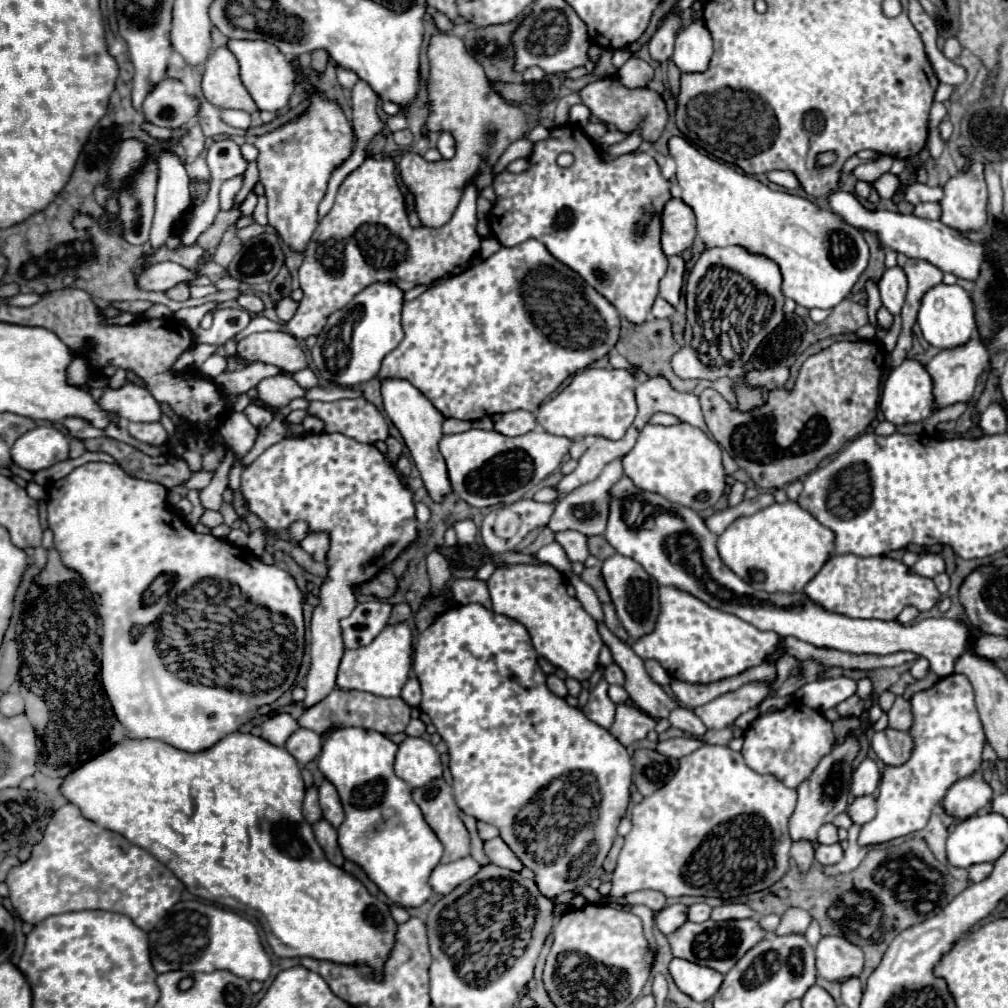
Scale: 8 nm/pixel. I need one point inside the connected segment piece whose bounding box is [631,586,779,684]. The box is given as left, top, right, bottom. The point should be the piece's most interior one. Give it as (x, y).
(694, 642)

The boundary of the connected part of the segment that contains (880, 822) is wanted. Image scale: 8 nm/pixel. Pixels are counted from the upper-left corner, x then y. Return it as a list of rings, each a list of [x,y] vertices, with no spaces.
[[[951,674],[941,678],[933,688],[915,694],[911,708],[915,716],[915,724],[909,730],[915,738],[913,754],[903,766],[885,766],[879,784],[877,814],[871,822],[861,826],[859,846],[883,844],[923,830],[949,786],[977,772],[983,762],[981,750],[985,734],[975,708],[973,688],[965,676]]]

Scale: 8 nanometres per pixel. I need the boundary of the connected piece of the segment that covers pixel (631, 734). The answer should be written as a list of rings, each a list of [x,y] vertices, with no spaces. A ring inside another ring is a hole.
[[[617,704],[615,720],[609,728],[609,732],[623,744],[631,746],[637,740],[643,740],[649,730],[655,728],[655,720],[647,716],[643,710],[631,706],[631,704]]]

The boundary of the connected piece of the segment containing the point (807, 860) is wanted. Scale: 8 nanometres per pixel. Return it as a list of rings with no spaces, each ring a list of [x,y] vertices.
[[[797,840],[791,846],[791,858],[797,862],[797,866],[801,868],[801,872],[807,872],[811,862],[815,860],[815,848],[813,842],[809,840]]]

